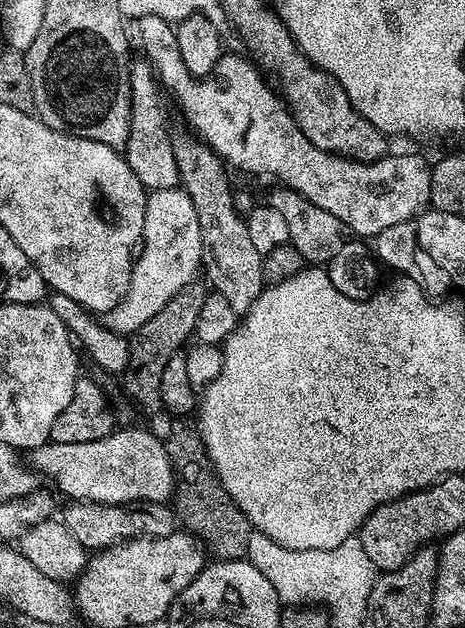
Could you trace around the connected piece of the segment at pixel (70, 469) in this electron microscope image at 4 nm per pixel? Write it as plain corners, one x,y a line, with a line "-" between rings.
126,427
123,431
115,429
96,441
47,441
33,448
29,455
29,466
41,474
46,473
66,494
67,500
88,499
93,503
137,505
163,503
173,496
176,480
165,442
142,427

